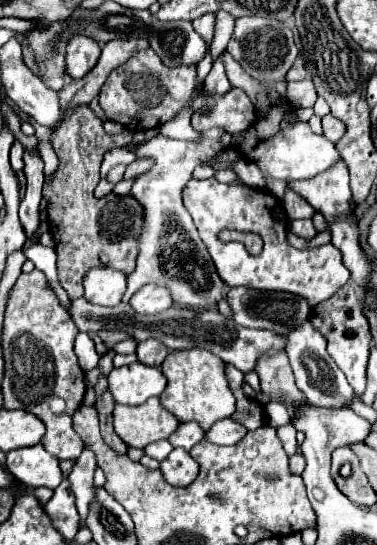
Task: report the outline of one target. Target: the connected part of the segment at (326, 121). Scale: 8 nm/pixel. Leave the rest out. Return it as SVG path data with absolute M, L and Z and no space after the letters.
M327 114L327 116L323 118L323 134L325 134L325 138L331 140L333 144L337 144L337 142L343 138L345 132L347 132L345 124L343 124L341 120L337 120L335 116Z

